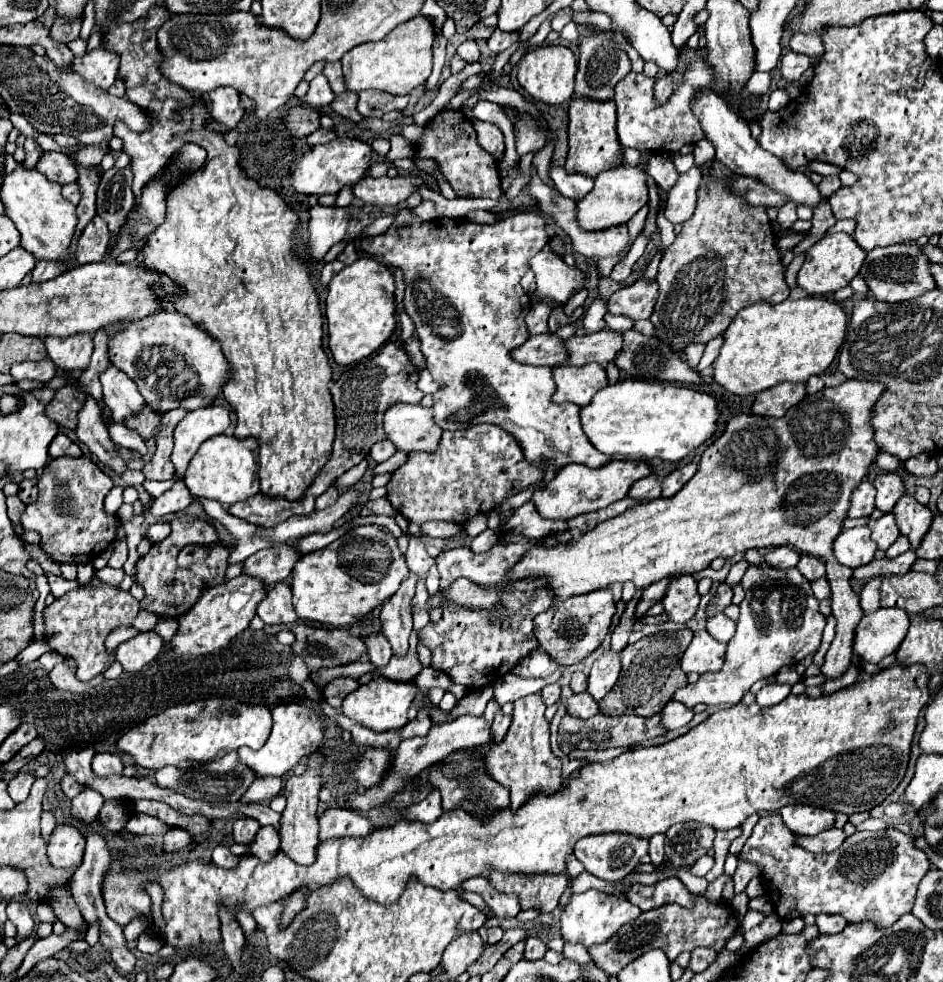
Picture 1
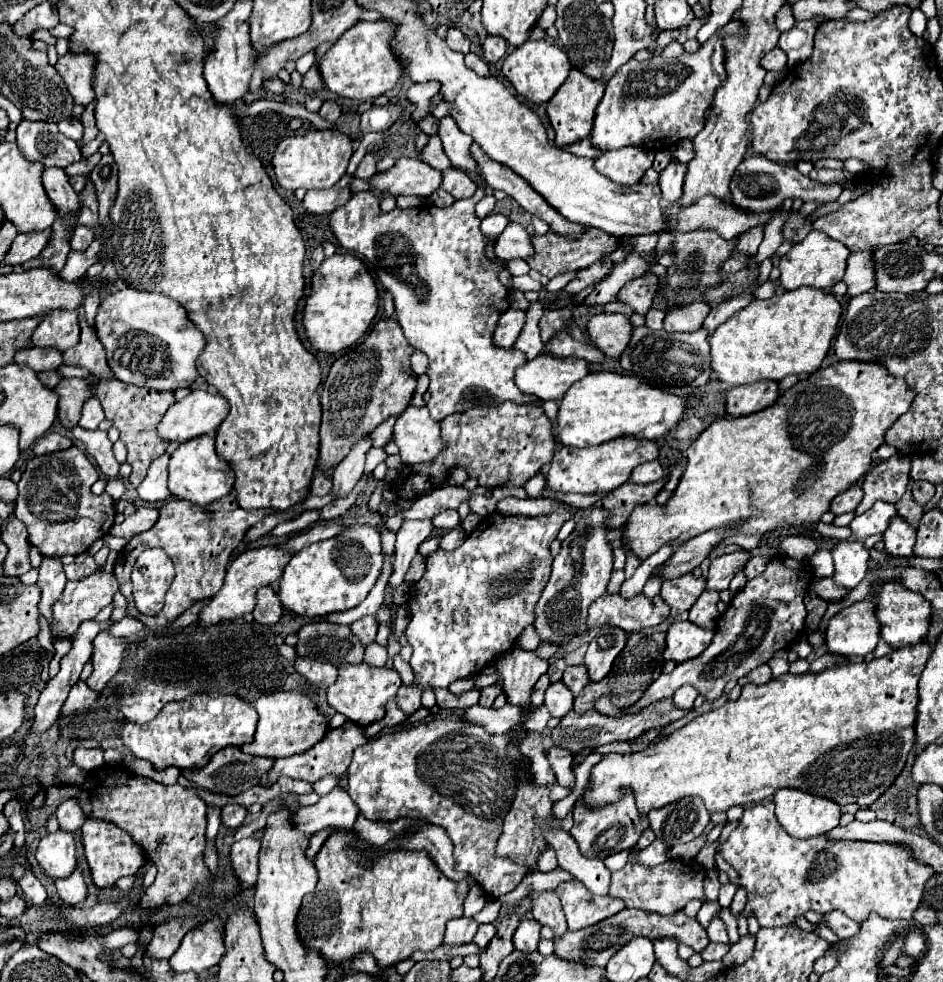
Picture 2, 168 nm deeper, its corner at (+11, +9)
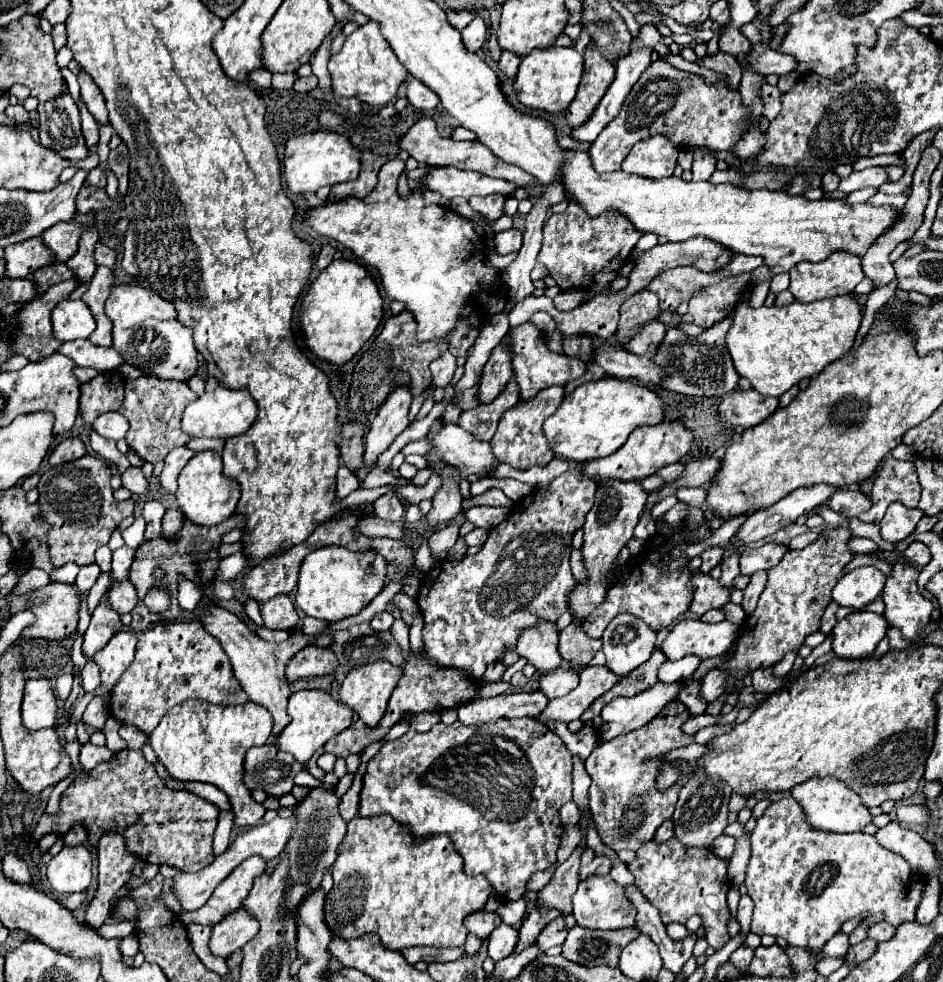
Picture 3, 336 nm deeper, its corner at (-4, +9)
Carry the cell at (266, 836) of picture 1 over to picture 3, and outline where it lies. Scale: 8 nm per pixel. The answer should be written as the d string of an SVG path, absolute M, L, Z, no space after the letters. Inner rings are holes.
M251 856L245 862L241 862L211 894L205 906L193 912L181 912L179 918L185 926L189 924L217 924L223 916L229 912L241 908L245 896L249 894L253 880L259 878L265 872L265 860L261 856Z

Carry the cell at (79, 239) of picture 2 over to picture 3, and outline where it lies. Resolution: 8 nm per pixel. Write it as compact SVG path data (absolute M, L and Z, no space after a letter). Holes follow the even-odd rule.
M103 242L95 244L95 262L97 262L97 266L107 266L113 270L115 268L115 250L111 250Z

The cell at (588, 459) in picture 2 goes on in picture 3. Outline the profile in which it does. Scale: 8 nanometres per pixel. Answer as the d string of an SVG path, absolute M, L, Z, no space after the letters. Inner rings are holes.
M661 422L659 426L639 428L631 432L631 440L627 440L627 444L623 444L619 452L615 452L615 456L607 456L603 460L587 460L587 464L581 464L581 474L591 480L643 480L655 474L659 468L671 462L679 462L689 452L691 442L693 434L685 430L681 422Z

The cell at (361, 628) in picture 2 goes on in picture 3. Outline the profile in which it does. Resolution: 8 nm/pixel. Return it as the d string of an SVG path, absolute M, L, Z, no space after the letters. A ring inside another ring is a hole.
M381 612L381 614L377 614L371 620L371 628L375 628L375 630L389 630L393 622L395 622L395 618L389 612Z

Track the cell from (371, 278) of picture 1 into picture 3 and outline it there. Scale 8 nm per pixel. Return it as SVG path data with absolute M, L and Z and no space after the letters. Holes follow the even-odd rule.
M333 260L311 284L301 304L301 328L315 356L343 366L375 334L383 318L383 298L369 270L353 260Z

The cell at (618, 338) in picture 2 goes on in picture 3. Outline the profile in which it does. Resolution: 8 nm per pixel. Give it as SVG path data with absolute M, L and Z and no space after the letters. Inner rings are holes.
M651 320L651 324L643 324L643 328L623 348L639 356L655 354L663 336L665 336L665 324L661 324L659 320Z

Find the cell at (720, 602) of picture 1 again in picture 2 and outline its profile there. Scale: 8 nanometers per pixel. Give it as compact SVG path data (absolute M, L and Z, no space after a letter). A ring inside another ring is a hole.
M742 548L732 554L724 554L724 556L714 558L710 564L710 570L708 570L706 588L726 590L730 586L730 580L738 572L738 568L744 568L748 560L750 560L750 554L748 554L748 550L742 550Z

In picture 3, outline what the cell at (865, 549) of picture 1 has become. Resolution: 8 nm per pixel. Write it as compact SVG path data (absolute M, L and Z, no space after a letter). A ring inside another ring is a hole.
M875 566L855 568L837 582L837 586L833 588L833 600L839 606L861 610L881 594L885 580L887 578Z

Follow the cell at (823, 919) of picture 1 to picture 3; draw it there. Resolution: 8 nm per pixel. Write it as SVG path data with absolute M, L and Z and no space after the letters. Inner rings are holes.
M879 922L879 924L875 924L875 926L869 928L867 936L873 938L873 940L877 940L877 942L883 942L883 940L887 940L887 938L893 938L893 932L895 932L895 928L893 928L891 924Z

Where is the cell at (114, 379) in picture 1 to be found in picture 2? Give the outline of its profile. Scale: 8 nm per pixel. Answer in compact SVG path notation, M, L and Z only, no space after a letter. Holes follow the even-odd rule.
M78 308L78 320L80 320L80 342L64 352L64 360L66 364L72 366L80 366L90 370L92 374L96 374L100 380L106 378L114 378L112 370L106 364L106 356L104 356L104 348L96 336L96 330L86 322L84 318L84 308Z

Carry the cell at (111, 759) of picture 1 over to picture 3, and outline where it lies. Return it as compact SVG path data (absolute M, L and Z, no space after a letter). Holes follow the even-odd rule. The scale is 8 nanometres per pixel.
M83 744L79 760L81 760L83 770L91 770L91 768L111 760L111 756L113 756L113 752L109 748L105 748L105 746L99 748L99 746L93 746L93 744Z

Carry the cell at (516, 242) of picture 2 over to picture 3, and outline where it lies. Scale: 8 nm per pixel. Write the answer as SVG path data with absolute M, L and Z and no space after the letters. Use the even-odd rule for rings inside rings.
M517 228L499 232L499 234L495 234L495 252L497 252L497 254L517 252L517 250L521 248L521 244L523 244L521 240L523 240L523 234L521 234L521 230L517 230Z

